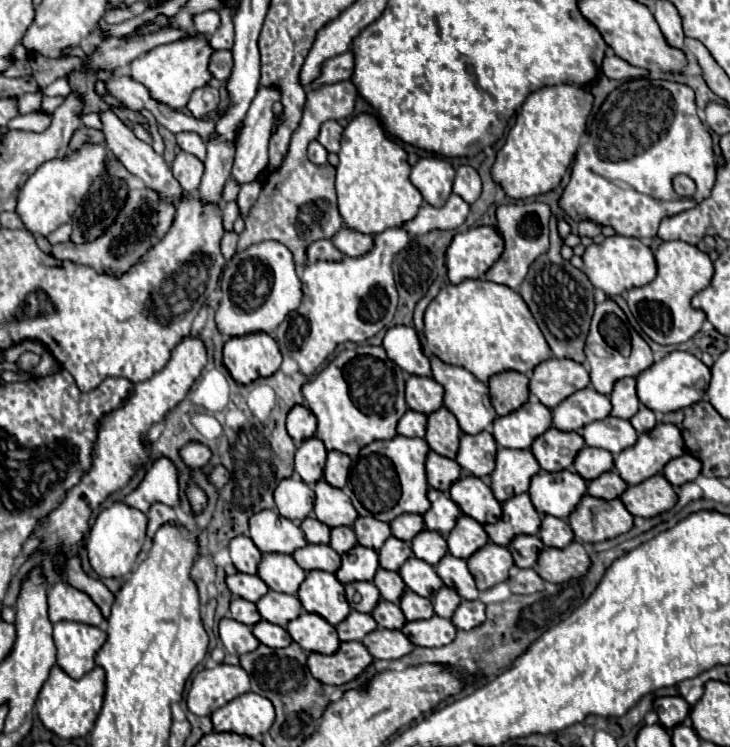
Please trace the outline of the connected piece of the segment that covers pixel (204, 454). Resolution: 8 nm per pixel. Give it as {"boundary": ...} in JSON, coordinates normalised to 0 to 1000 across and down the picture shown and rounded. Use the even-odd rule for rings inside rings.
{"boundary":[[[258,592],[255,597],[247,600],[247,613],[249,618],[263,627],[263,629],[274,629],[279,621],[288,618],[290,613],[290,605],[285,597],[274,594],[274,592]]]}

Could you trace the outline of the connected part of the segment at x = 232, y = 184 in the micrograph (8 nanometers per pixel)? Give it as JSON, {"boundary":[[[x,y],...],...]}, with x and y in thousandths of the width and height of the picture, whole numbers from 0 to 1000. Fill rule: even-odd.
{"boundary":[[[315,233],[304,256],[305,270],[312,272],[318,268],[323,268],[327,254],[329,249],[321,242],[318,234]]]}

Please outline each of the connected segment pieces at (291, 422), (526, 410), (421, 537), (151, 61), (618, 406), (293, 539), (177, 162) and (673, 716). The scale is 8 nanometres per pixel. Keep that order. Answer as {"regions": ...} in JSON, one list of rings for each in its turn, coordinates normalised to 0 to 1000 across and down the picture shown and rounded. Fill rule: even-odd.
{"regions":[[[[405,541],[392,560],[392,573],[395,581],[400,584],[403,592],[414,592],[433,578],[433,557],[414,541]]],[[[732,530],[710,549],[677,562],[674,584],[690,600],[726,600],[734,584],[756,570],[756,552]]],[[[578,710],[573,712],[573,718],[564,720],[564,739],[570,747],[597,758],[603,752],[603,747],[614,739],[611,723],[605,720],[605,715],[595,712],[595,710]]],[[[260,46],[249,54],[208,64],[205,70],[200,70],[200,75],[189,75],[181,83],[181,104],[195,110],[205,120],[211,134],[247,147],[258,139],[260,126],[268,118],[277,118],[290,107],[290,96],[285,94],[290,72],[293,64],[288,62],[282,46]]],[[[868,506],[847,509],[836,527],[836,538],[838,538],[838,549],[836,549],[838,557],[863,562],[877,546],[877,535],[871,527],[871,509]]],[[[359,683],[342,691],[342,720],[356,739],[400,742],[405,734],[419,731],[416,712],[378,683]]],[[[244,203],[236,217],[236,233],[255,257],[266,257],[274,249],[279,220],[277,214],[271,214],[268,209],[260,209],[258,203]]],[[[907,932],[896,937],[896,953],[901,956],[904,969],[921,977],[942,961],[945,942],[934,932]]]]}

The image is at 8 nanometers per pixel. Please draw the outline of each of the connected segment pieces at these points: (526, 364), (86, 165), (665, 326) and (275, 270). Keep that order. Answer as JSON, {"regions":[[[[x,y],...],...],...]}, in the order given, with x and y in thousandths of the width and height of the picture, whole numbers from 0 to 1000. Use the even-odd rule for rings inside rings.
{"regions":[[[[633,375],[630,380],[611,380],[600,396],[586,407],[581,418],[581,444],[584,444],[584,466],[600,477],[605,485],[619,490],[633,490],[644,495],[658,511],[668,511],[671,503],[690,498],[690,495],[710,495],[726,498],[742,482],[753,479],[753,466],[732,431],[721,404],[710,391],[693,386],[690,380],[677,380],[668,375]]],[[[115,190],[107,201],[99,201],[88,212],[66,214],[63,220],[58,220],[38,238],[38,244],[33,246],[33,252],[25,260],[22,284],[27,286],[33,303],[47,313],[66,316],[82,300],[93,297],[99,292],[101,281],[107,278],[110,268],[118,262],[129,238],[134,238],[145,230],[145,220],[148,220],[145,195],[142,193],[126,193],[126,190]]],[[[918,321],[907,324],[899,335],[899,353],[901,353],[901,369],[888,380],[877,386],[863,386],[858,404],[877,431],[879,442],[901,461],[932,461],[945,455],[967,428],[967,420],[962,415],[948,412],[948,399],[959,388],[964,388],[978,367],[978,353],[973,343],[962,335],[956,335],[948,327],[940,327],[934,321]]],[[[378,321],[345,327],[334,337],[323,337],[304,364],[304,402],[296,415],[299,442],[315,450],[334,450],[342,444],[373,447],[378,436],[405,415],[414,402],[414,378],[405,367],[400,337]]]]}

